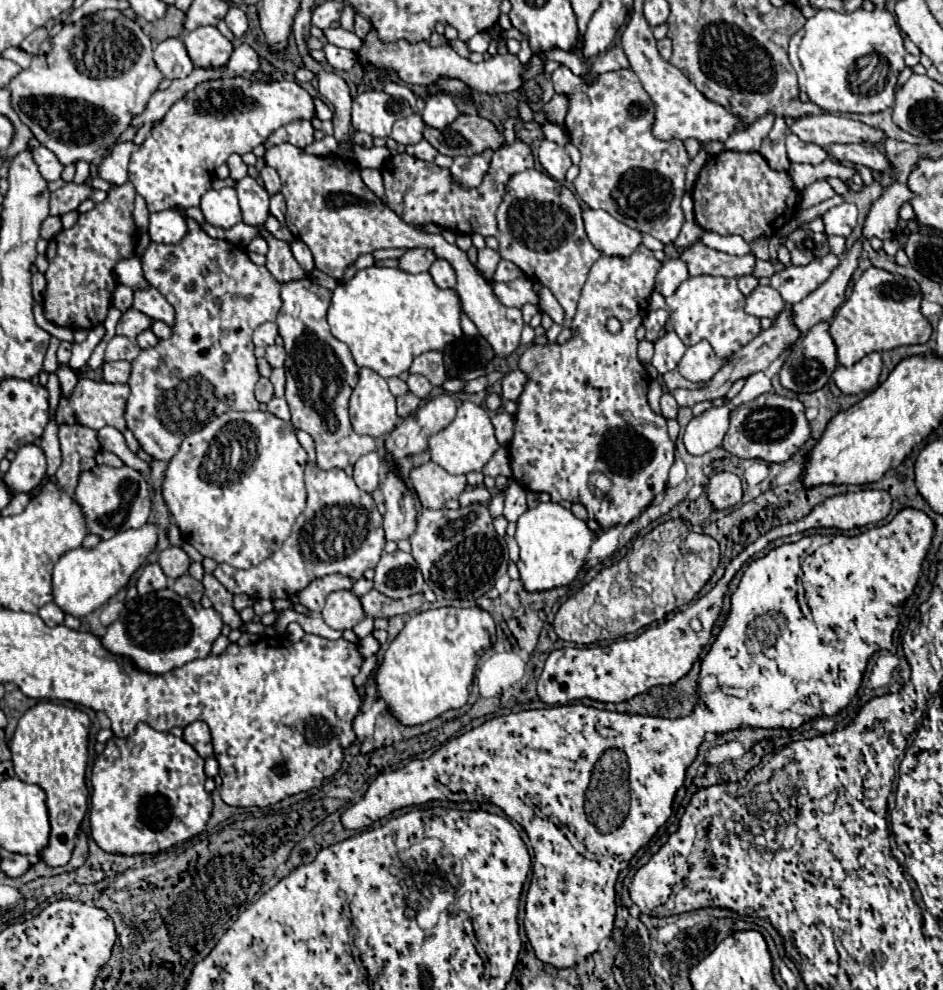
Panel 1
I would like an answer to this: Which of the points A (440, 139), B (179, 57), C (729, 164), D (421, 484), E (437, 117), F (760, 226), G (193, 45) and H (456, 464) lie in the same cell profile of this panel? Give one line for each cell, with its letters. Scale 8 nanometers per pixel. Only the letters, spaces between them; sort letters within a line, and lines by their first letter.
A
B
C F
D
E
G
H

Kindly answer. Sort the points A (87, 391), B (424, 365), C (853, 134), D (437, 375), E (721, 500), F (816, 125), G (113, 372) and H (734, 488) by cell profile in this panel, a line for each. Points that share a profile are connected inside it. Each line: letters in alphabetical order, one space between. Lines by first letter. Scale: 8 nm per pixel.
A
B D
C F
E H
G

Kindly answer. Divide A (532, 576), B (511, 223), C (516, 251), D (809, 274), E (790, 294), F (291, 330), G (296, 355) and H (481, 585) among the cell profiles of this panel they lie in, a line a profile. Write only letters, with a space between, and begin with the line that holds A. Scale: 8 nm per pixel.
A
B C
D E
F G
H

